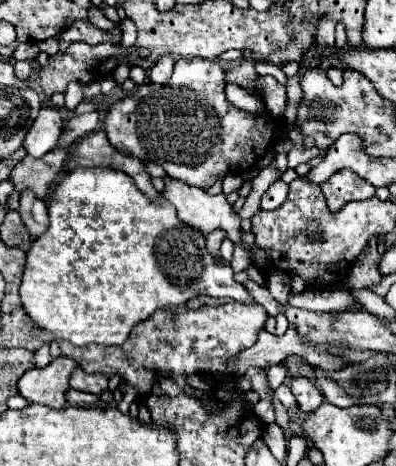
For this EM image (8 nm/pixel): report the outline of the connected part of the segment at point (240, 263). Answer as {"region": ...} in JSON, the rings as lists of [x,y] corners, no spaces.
{"region":[[[234,244],[234,256],[230,260],[230,266],[232,266],[234,272],[242,272],[242,270],[246,270],[250,266],[250,258],[248,258],[248,252],[246,252],[244,246]]]}

